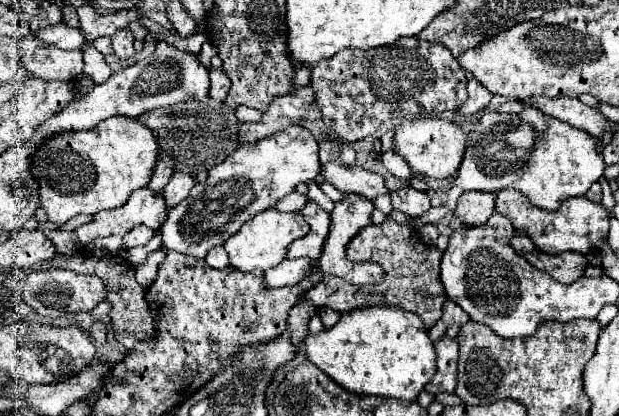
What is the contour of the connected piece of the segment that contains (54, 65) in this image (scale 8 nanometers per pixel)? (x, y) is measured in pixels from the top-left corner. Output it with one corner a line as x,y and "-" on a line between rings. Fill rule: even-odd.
26,37
20,45
24,67
38,79
46,81
70,81
82,73
82,51
64,51
54,46
45,46
34,37

